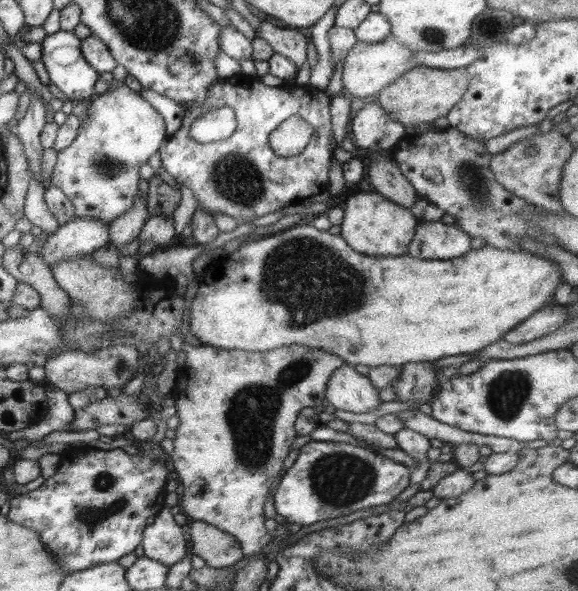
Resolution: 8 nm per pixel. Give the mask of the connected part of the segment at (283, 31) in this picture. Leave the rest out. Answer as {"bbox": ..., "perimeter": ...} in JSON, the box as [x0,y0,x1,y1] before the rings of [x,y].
{"bbox":[255,19,307,73],"perimeter":[[[262,19],[261,25],[255,31],[261,39],[271,45],[274,53],[283,55],[297,67],[297,73],[307,60],[307,37],[302,29],[282,28]]]}

